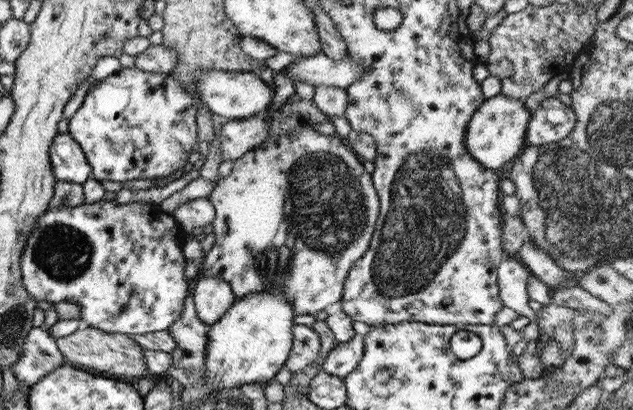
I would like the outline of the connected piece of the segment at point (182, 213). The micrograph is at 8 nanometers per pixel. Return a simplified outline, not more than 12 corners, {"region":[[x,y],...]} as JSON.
{"region":[[206,198],[192,199],[171,215],[189,234],[212,223],[214,208]]}

